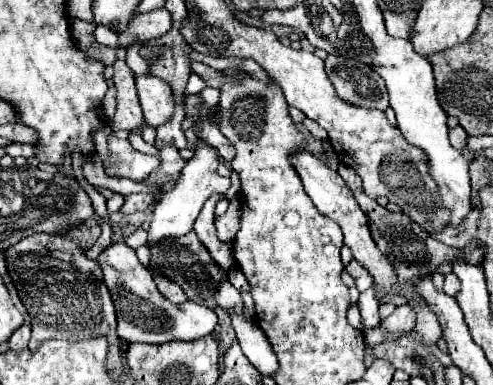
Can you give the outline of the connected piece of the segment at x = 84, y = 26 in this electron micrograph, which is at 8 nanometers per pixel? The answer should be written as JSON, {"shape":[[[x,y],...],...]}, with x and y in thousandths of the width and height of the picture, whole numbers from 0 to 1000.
{"shape":[[[162,49],[146,55],[146,96],[162,127],[187,127],[191,122],[191,91],[187,91],[191,75],[195,75],[195,60],[174,60]]]}

